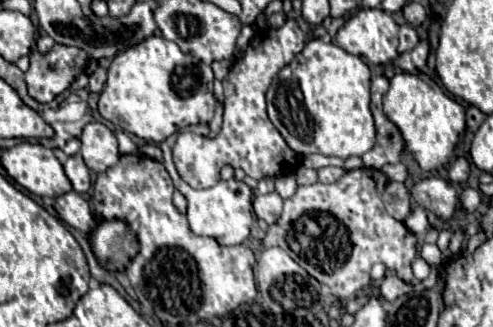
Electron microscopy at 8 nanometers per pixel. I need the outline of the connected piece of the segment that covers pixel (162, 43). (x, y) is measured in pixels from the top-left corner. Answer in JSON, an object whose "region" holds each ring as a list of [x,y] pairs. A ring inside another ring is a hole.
{"region":[[[152,35],[112,59],[108,67],[108,83],[98,97],[98,113],[124,133],[132,133],[144,141],[162,143],[182,127],[212,121],[216,109],[212,81],[214,75],[210,65],[204,65],[182,53],[176,43],[160,35]],[[190,65],[198,67],[200,85],[192,95],[178,95],[172,87],[172,73],[176,67]]]}

